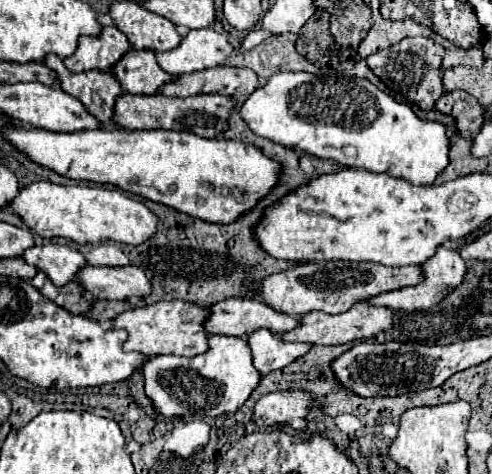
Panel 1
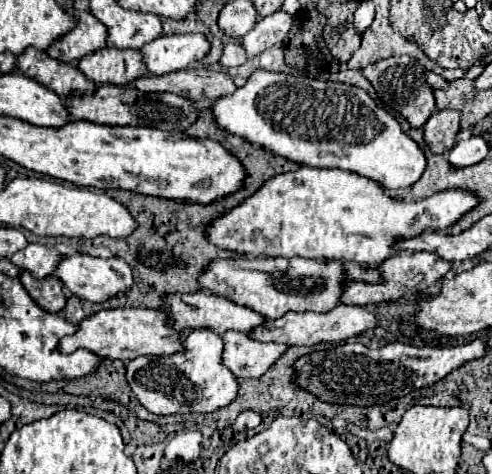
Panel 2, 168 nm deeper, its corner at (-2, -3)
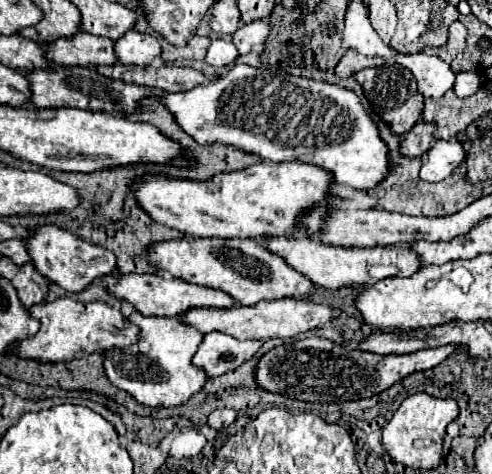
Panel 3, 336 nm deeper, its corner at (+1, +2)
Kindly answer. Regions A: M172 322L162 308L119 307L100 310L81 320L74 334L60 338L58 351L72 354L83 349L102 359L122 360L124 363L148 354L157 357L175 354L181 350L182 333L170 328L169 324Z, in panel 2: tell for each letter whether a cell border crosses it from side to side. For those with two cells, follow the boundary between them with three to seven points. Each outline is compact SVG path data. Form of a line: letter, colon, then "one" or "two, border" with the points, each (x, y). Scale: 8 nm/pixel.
A: one

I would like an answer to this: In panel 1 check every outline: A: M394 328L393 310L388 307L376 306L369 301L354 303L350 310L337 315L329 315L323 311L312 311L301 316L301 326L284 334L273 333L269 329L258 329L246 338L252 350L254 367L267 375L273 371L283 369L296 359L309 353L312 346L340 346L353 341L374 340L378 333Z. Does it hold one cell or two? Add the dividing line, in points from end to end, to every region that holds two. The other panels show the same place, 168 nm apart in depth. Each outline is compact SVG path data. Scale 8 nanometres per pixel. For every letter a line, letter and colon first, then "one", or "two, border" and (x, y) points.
A: two, border (281, 334), (286, 340), (308, 342), (313, 345)

